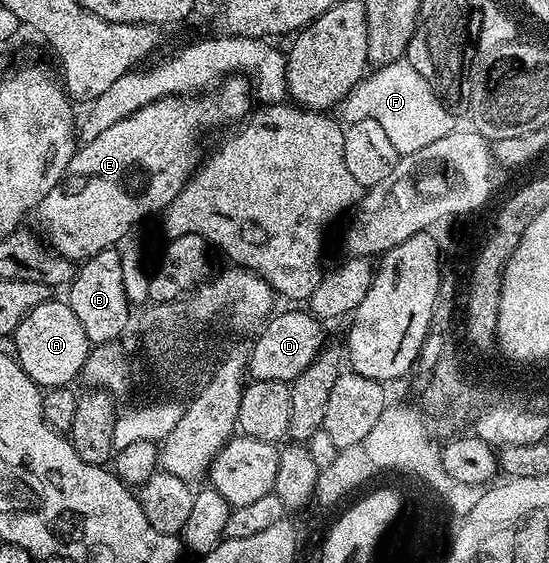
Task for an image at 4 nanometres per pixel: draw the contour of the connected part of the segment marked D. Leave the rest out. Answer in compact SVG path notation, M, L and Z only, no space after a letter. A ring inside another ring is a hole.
M302 311L277 312L259 330L260 335L252 349L249 348L246 366L253 380L291 383L320 353L326 341L323 324L311 312Z

